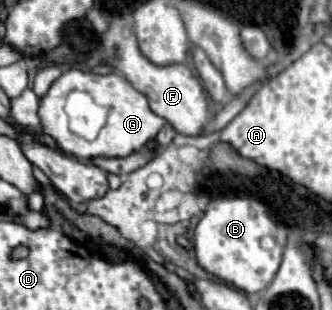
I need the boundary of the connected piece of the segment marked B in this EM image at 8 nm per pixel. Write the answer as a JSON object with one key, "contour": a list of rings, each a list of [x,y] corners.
{"contour":[[[254,197],[212,199],[196,225],[194,249],[202,269],[244,293],[262,291],[274,279],[282,263],[282,245],[276,241],[276,225],[266,205]]]}

